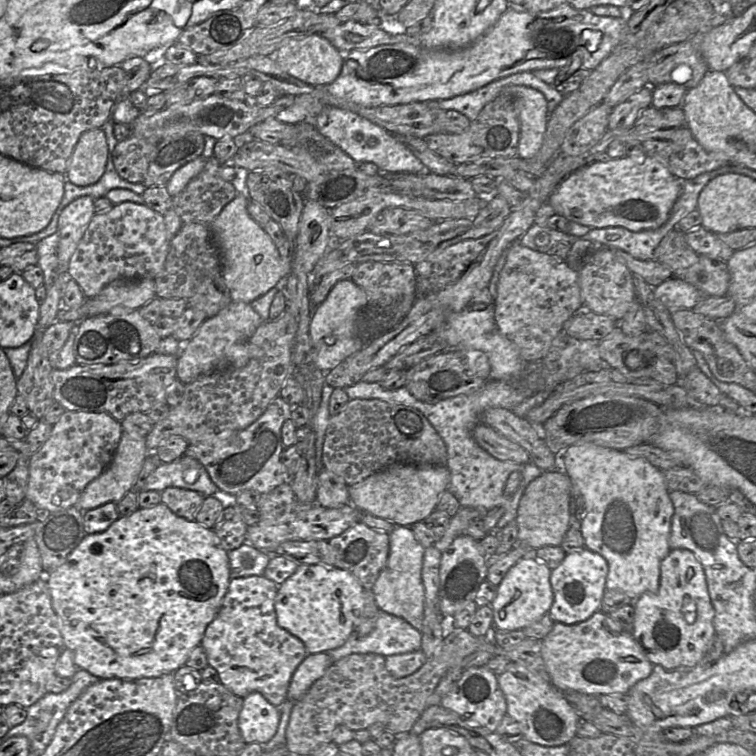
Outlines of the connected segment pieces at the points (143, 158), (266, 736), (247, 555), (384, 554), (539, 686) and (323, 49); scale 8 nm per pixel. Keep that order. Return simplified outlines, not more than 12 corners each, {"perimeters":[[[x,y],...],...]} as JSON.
{"perimeters":[[[132,133],[112,154],[118,175],[143,183],[155,147]],[[259,692],[243,699],[238,726],[246,744],[269,742],[279,709]],[[248,543],[227,551],[230,579],[263,575],[272,555]],[[360,521],[328,540],[334,566],[372,590],[389,534]],[[510,661],[497,680],[524,739],[567,744],[580,717],[549,679]],[[320,34],[288,40],[273,56],[311,86],[332,83],[344,53]]]}

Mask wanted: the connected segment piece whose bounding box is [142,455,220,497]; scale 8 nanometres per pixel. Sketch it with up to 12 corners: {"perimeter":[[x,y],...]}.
{"perimeter":[[182,455],[159,463],[142,490],[168,487],[207,497],[218,491],[205,467]]}

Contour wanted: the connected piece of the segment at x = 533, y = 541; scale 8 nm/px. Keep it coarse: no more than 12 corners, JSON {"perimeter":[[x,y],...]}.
{"perimeter":[[544,471],[515,519],[520,544],[560,546],[570,528],[569,476]]}

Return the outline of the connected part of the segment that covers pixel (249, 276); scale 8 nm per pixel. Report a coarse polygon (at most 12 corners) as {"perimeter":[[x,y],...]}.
{"perimeter":[[237,194],[209,227],[232,301],[285,276],[277,246]]}

